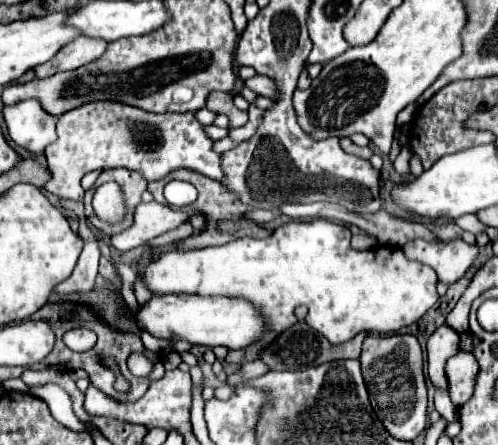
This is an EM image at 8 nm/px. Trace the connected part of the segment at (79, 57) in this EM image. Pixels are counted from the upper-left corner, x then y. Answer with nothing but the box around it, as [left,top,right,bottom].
[34,37,108,77]

